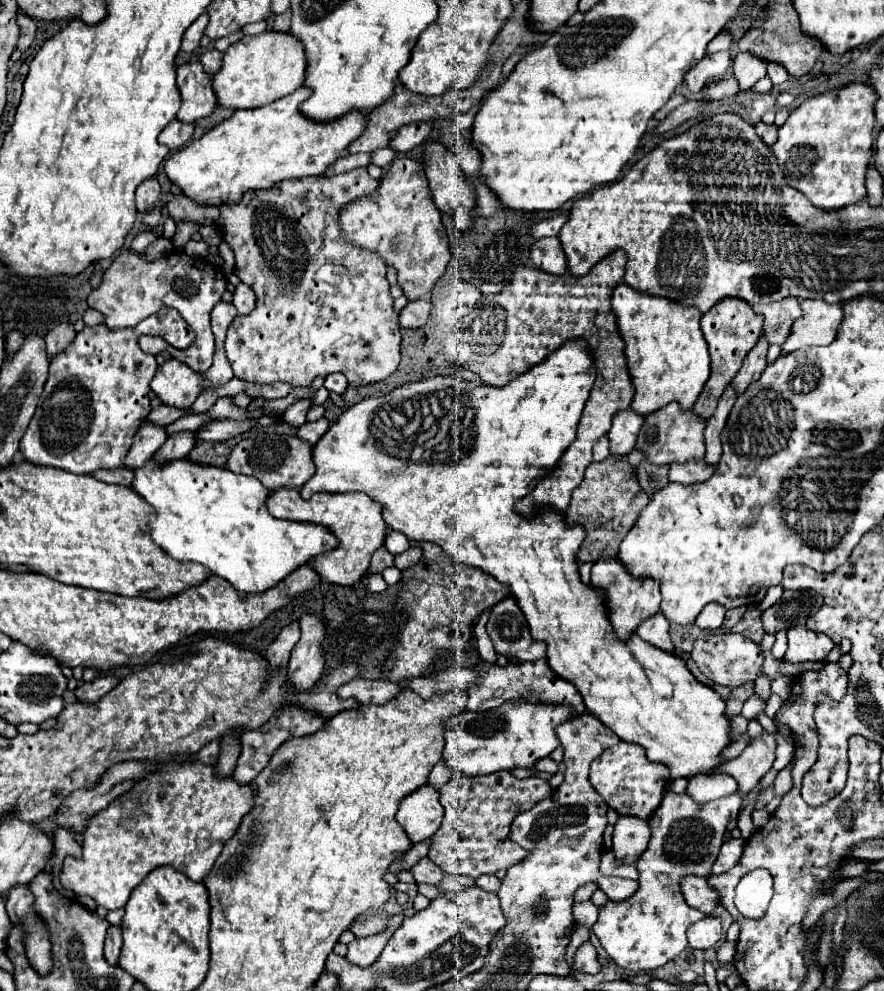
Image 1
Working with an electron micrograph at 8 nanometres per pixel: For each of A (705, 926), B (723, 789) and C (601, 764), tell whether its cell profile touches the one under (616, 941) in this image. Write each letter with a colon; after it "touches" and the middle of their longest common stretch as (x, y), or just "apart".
A: touches (687, 930)
B: touches (709, 800)
C: touches (658, 805)

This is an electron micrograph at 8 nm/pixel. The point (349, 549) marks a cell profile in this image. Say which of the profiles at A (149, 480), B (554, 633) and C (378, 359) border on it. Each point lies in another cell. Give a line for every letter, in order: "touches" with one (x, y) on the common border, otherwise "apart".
A: touches (306, 522)
B: touches (347, 492)
C: apart

